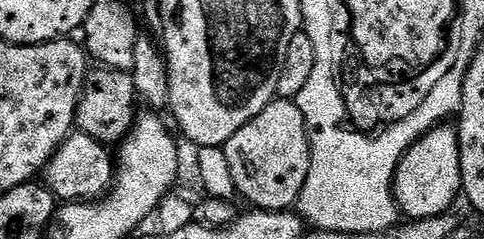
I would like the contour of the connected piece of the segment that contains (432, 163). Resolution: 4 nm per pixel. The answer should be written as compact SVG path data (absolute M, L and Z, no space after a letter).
M449 124L436 126L412 145L405 155L400 155L393 176L393 196L400 213L409 220L448 215L453 201L462 193L461 149L456 129Z

